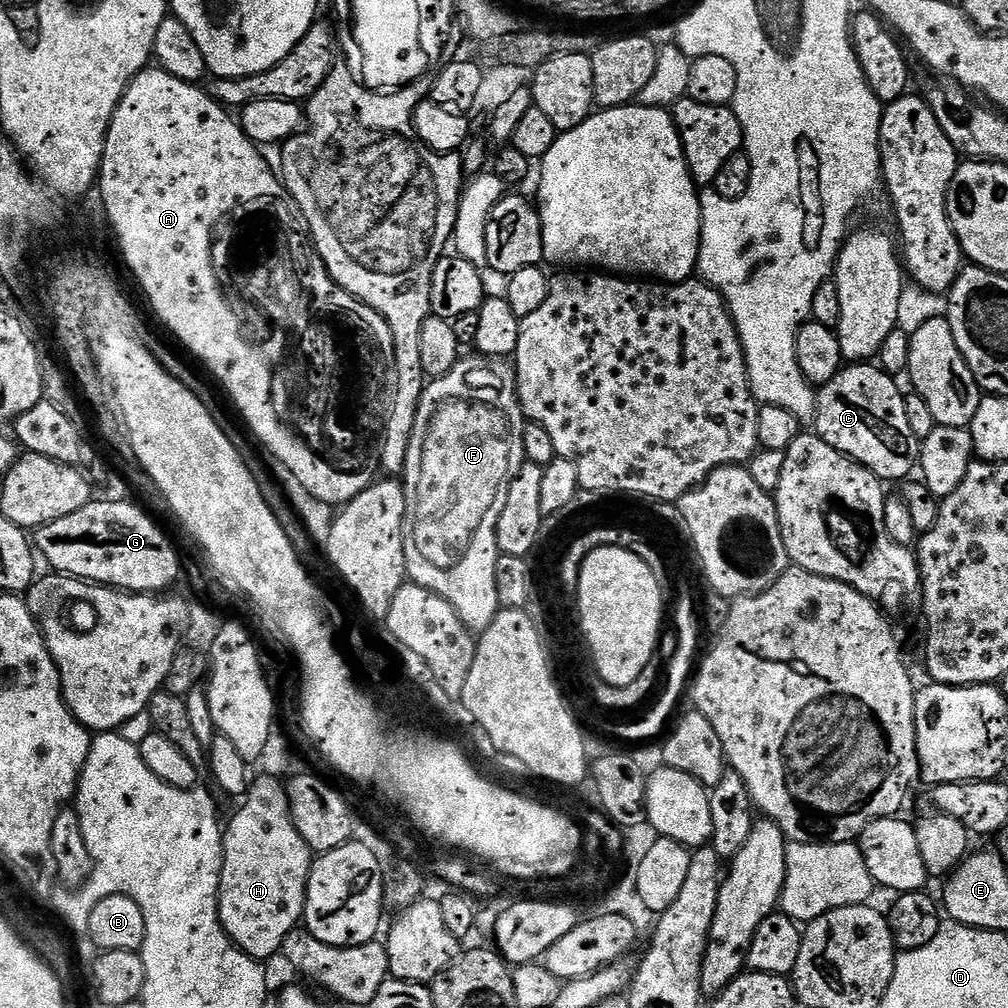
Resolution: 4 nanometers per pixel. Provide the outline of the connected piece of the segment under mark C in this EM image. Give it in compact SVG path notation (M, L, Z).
M852 362L841 368L839 374L829 384L823 385L816 398L815 435L821 436L842 455L857 460L862 466L869 468L884 482L904 482L911 477L908 476L911 472L917 471L922 443L914 434L914 430L910 430L910 418L906 414L906 396L905 393L900 393L896 383L893 377L875 363Z

